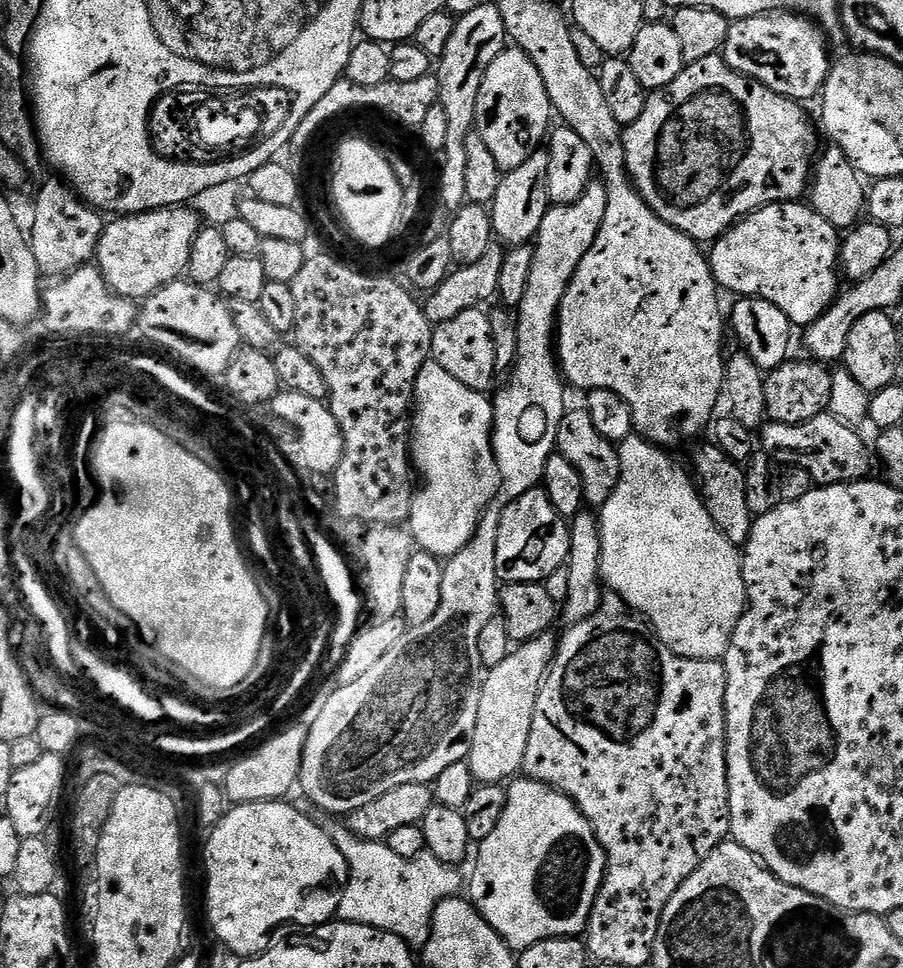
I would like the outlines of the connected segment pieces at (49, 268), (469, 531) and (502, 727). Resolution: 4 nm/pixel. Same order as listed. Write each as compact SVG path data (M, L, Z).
M63 179L48 180L44 189L36 196L36 209L32 212L30 243L32 253L41 273L48 278L68 275L83 264L89 263L96 255L100 236L104 233L105 217L79 195Z
M435 362L424 364L422 370L418 370L418 378L416 379L414 415L410 420L410 455L419 479L420 476L424 479L424 485L421 488L419 485L418 491L413 495L412 509L408 512L406 521L415 547L434 554L438 558L447 558L458 554L458 550L462 550L462 546L466 546L466 542L470 542L470 538L476 533L476 527L481 516L487 510L488 505L495 500L496 494L500 490L500 475L492 449L492 400L483 392L475 392L470 390L470 386L462 386L462 382L458 382L458 378L454 378L454 374L446 374L446 370L442 370L442 366L438 366Z
M555 635L536 636L513 647L498 666L487 669L482 699L478 702L478 726L474 726L474 742L467 759L474 778L480 784L504 784L523 769L534 706L544 677L556 658L557 647Z

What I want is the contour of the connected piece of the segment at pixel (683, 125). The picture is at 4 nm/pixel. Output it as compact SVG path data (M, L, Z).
M717 54L710 58L702 58L693 64L685 64L682 74L678 74L678 78L674 78L674 82L670 82L670 86L662 86L657 92L651 93L641 116L638 118L638 122L629 124L623 129L624 166L628 169L632 183L636 185L636 191L652 207L654 214L658 214L658 218L662 218L679 232L686 233L691 240L715 242L732 225L737 224L739 220L749 216L752 212L765 208L767 204L799 201L803 197L800 195L803 192L805 195L809 191L810 177L814 172L814 157L817 155L816 132L812 129L812 124L808 121L804 108L805 105L803 103L786 98L782 94L770 90L762 82L758 82L749 76L744 76L738 70L734 70L724 61L723 55Z

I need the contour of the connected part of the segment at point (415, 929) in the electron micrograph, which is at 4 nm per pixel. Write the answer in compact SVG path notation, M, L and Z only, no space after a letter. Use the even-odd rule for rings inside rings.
M329 823L327 830L348 863L348 885L336 916L350 924L374 926L402 938L413 949L423 949L432 933L434 910L442 901L455 897L459 888L461 891L461 869L434 858L427 850L414 858L398 858L387 843L363 840L348 829L347 823L336 823L340 824Z

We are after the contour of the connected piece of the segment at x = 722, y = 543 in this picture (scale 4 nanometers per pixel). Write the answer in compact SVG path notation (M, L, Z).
M633 434L619 441L620 477L614 494L599 509L600 575L605 585L620 596L643 619L652 625L674 654L695 660L720 660L732 641L734 630L748 604L748 587L744 584L742 556L714 526L714 518L704 505L693 477L688 476L667 456L663 447Z

